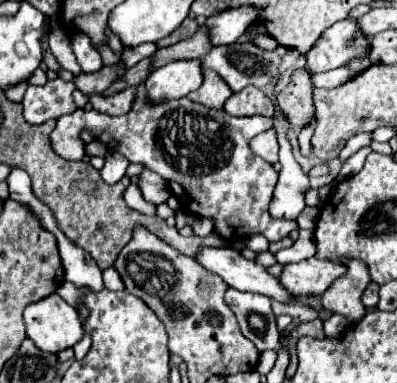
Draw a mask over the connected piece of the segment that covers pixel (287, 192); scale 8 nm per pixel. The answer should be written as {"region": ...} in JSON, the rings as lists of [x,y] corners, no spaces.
{"region":[[[281,110],[273,116],[277,136],[279,136],[279,146],[281,146],[279,148],[281,172],[279,172],[279,182],[277,182],[273,198],[271,198],[269,212],[273,214],[273,218],[297,220],[297,216],[305,208],[303,194],[309,190],[309,178],[293,158],[291,142],[287,140],[287,132],[289,132],[291,124],[285,118],[287,116]]]}

